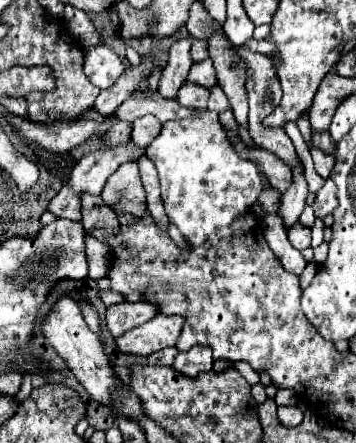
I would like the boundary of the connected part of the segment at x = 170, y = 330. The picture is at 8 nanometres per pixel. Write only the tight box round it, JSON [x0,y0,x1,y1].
[116,313,184,357]

